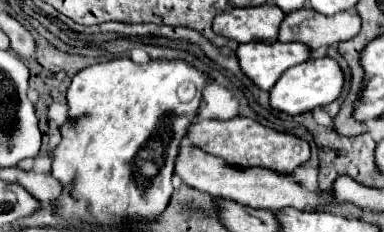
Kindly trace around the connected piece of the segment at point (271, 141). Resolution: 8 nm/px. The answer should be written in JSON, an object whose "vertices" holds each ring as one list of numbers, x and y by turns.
{"vertices":[[237,116,233,120,197,120,193,126,189,126,187,134,189,142,197,148,201,148,207,154,223,158,227,164,239,166,239,168,249,168,249,166,261,166,261,168,271,168,281,174,291,174,297,166,305,164,309,160,309,144,307,140,287,134,287,132,277,132,273,128,267,128,251,118]]}

